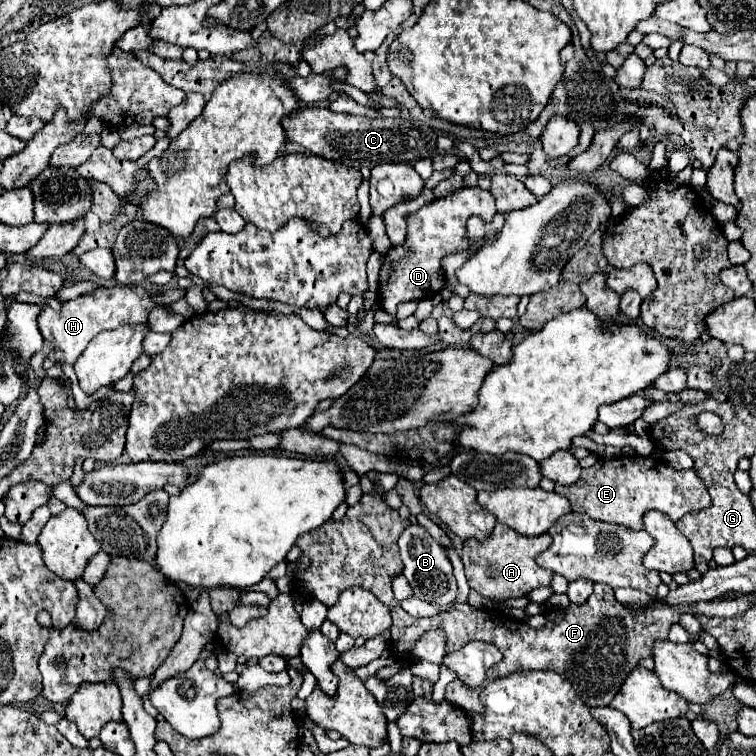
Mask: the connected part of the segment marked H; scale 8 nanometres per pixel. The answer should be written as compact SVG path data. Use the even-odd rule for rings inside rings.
M112 286L112 288L96 288L88 294L82 294L74 300L68 300L62 304L60 310L52 310L50 306L42 306L42 312L38 314L38 330L44 338L44 342L52 348L50 360L74 364L82 350L88 346L88 342L104 332L114 330L122 324L146 324L150 310L156 306L156 302L150 298L150 294L140 286Z

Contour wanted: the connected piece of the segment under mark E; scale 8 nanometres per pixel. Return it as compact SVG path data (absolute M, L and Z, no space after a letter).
M620 456L610 460L598 458L592 468L582 470L576 484L556 486L554 490L570 500L574 512L588 514L594 520L622 524L632 530L644 530L642 516L648 510L660 510L676 522L690 512L710 506L710 494L694 468L674 470L654 456Z

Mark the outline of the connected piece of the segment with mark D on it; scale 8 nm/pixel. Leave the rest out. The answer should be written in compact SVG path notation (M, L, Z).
M462 188L454 194L448 194L444 198L436 198L426 208L420 208L418 212L412 212L406 216L408 222L408 234L402 246L390 248L390 252L384 256L384 264L380 270L380 302L386 312L392 316L396 314L396 306L400 302L408 300L420 300L420 298L432 298L436 292L440 292L446 284L444 270L440 266L440 260L448 254L466 250L468 238L466 238L466 220L478 214L490 222L496 214L494 198L488 194L488 190L480 188Z

